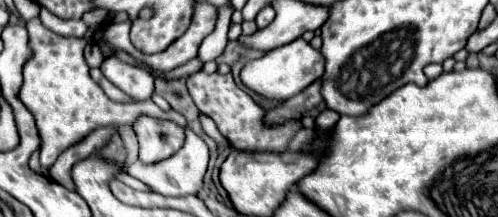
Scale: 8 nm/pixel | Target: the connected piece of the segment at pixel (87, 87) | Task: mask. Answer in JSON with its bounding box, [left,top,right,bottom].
[20,18,186,168]

